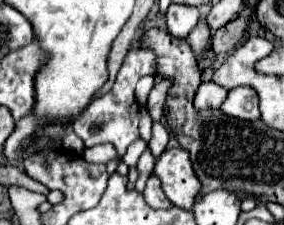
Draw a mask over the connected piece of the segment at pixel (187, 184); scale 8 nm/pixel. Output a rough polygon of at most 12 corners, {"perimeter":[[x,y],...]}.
{"perimeter":[[185,149],[163,151],[153,173],[173,205],[193,209],[201,183]]}

